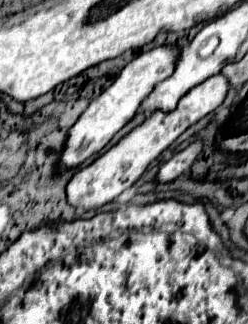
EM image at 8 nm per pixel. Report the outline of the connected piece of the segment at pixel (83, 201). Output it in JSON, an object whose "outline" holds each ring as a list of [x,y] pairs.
{"outline":[[[219,73],[219,75],[205,79],[205,83],[201,83],[201,87],[193,87],[193,91],[185,94],[177,103],[177,107],[173,111],[169,111],[169,115],[165,115],[165,111],[153,111],[153,115],[149,115],[141,125],[131,129],[107,153],[97,157],[85,169],[75,171],[75,175],[67,183],[69,205],[73,205],[75,209],[89,211],[89,209],[99,209],[105,203],[117,199],[125,189],[129,189],[145,173],[149,163],[155,161],[189,125],[197,123],[201,117],[205,117],[207,113],[211,113],[213,109],[217,109],[223,103],[223,99],[227,95],[227,87],[229,87],[227,79]]]}

